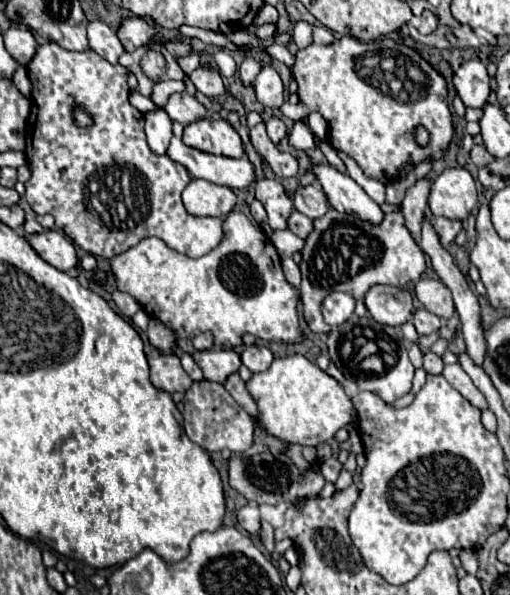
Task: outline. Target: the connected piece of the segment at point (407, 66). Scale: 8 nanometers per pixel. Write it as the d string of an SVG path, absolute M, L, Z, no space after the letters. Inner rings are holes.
M345 35L345 37L337 39L337 41L333 41L331 45L315 45L315 43L311 43L309 47L297 51L295 65L293 65L293 75L295 75L295 81L299 85L299 103L293 105L285 101L280 107L280 111L285 117L294 121L309 115L309 113L313 113L313 111L321 113L323 119L329 123L329 137L327 137L329 145L335 151L343 151L345 155L355 159L357 165L363 169L363 173L369 179L377 179L381 183L389 183L391 179L399 177L399 171L401 171L403 165L419 165L423 161L439 161L447 153L447 149L449 149L449 143L451 143L451 137L453 137L453 115L451 115L451 109L449 109L449 103L447 103L447 97L449 97L447 95L447 81L445 81L445 77L437 69L433 69L429 65L429 61L425 61L415 49L411 49L411 47L407 47L403 43L397 43L397 41L389 39L389 37L381 37L381 39L365 43L365 41L359 41L359 39L351 37L351 35ZM417 127L425 127L429 131L429 143L427 145L419 145L415 141L415 129Z

